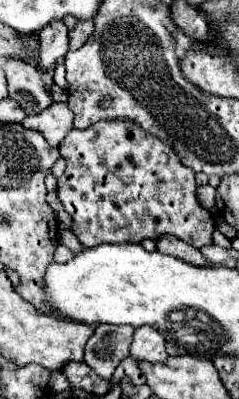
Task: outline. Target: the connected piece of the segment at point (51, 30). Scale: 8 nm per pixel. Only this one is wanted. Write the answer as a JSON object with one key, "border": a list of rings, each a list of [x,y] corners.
{"border":[[[64,22],[48,24],[40,34],[40,50],[36,58],[38,70],[54,70],[58,60],[68,52],[68,30]]]}

